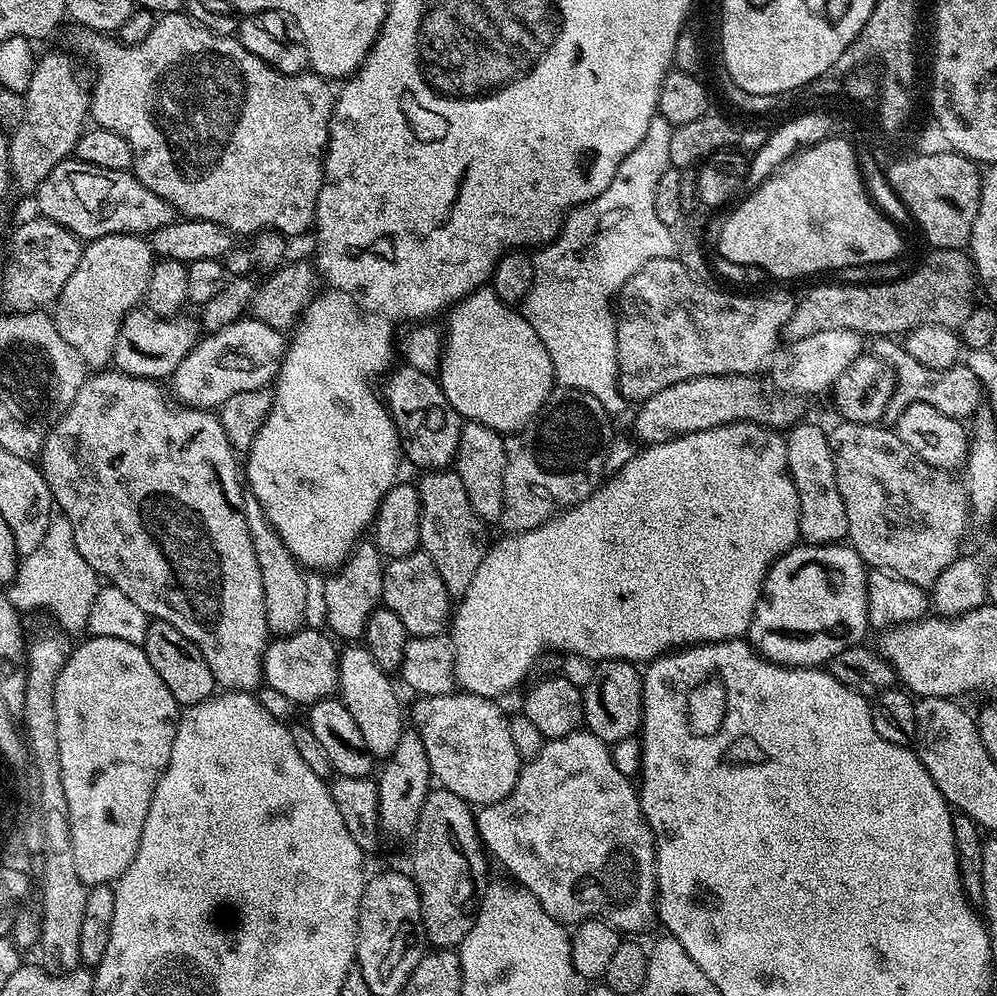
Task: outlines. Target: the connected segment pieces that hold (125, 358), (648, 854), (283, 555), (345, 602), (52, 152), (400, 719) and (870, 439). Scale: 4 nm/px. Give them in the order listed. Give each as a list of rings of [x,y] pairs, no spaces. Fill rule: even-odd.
[[[137,306],[126,314],[114,342],[111,363],[115,371],[125,372],[138,378],[157,382],[171,377],[172,371],[190,354],[202,335],[202,329],[195,319],[187,320],[184,314],[156,316],[144,306]]]
[[[577,730],[562,738],[547,741],[538,750],[534,759],[527,761],[521,767],[513,792],[501,801],[481,807],[475,813],[476,829],[480,831],[483,847],[490,853],[491,859],[496,860],[513,876],[515,883],[521,889],[528,891],[541,904],[542,909],[557,923],[563,926],[575,926],[583,920],[605,920],[612,928],[621,934],[636,934],[647,926],[656,915],[656,839],[652,837],[650,826],[642,814],[640,794],[637,785],[626,774],[621,774],[614,767],[612,749],[598,739],[594,733],[587,730]]]
[[[250,494],[244,498],[244,517],[250,534],[250,546],[254,546],[254,558],[258,558],[258,571],[262,574],[262,598],[266,602],[266,622],[273,637],[291,636],[305,627],[306,582],[305,569],[290,554],[286,542],[274,530],[266,518],[264,507]]]
[[[357,543],[352,555],[331,573],[332,577],[324,580],[324,597],[326,598],[327,631],[337,641],[356,642],[363,637],[366,622],[375,608],[381,607],[384,598],[384,566],[375,543]]]
[[[48,52],[37,59],[30,74],[30,86],[24,91],[26,114],[21,124],[10,133],[8,161],[12,178],[28,194],[35,193],[54,166],[75,153],[76,144],[90,120],[89,85],[80,77],[77,61],[65,52]]]
[[[348,646],[340,652],[338,666],[339,699],[343,700],[346,710],[350,710],[354,722],[358,722],[358,730],[362,730],[362,739],[366,742],[366,750],[374,758],[387,758],[398,746],[398,738],[406,731],[406,712],[400,709],[400,696],[392,685],[393,677],[374,662],[374,654],[370,654],[363,646]]]
[[[849,420],[836,422],[836,425],[828,432],[828,441],[834,458],[834,474],[838,478],[838,494],[842,494],[842,506],[846,506],[847,539],[850,541],[850,547],[863,558],[869,569],[893,572],[895,576],[906,578],[906,582],[914,582],[919,588],[931,589],[939,575],[961,555],[960,543],[964,540],[964,531],[970,528],[968,490],[965,481],[960,476],[959,480],[949,469],[935,468],[930,466],[930,462],[922,462],[922,458],[918,458],[918,454],[914,454],[914,450],[910,450],[910,446],[906,446],[906,442],[902,442],[902,438],[898,438],[891,427],[881,426],[879,423],[855,424]]]

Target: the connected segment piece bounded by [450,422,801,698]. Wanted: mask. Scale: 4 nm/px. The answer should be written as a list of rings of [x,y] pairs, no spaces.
[[[747,422],[720,424],[716,428],[679,436],[661,444],[649,444],[641,447],[636,456],[630,458],[622,470],[618,470],[618,474],[607,477],[590,494],[590,498],[581,504],[564,509],[559,516],[552,517],[528,532],[505,535],[505,540],[497,544],[495,541],[489,547],[486,558],[482,558],[482,566],[478,566],[478,574],[474,574],[466,594],[459,597],[450,620],[457,685],[467,693],[500,698],[503,692],[510,691],[519,680],[523,681],[532,663],[549,650],[565,653],[569,657],[585,656],[591,662],[651,662],[658,656],[693,644],[716,644],[719,640],[741,639],[754,618],[768,569],[801,539],[798,490],[794,490],[794,482],[788,473],[787,449],[788,441],[777,429]]]

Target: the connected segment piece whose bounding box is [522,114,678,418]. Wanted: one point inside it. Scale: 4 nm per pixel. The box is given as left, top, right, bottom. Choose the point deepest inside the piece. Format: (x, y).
(577, 277)

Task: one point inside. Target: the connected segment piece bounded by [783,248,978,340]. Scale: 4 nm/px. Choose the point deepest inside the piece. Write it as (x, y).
(941, 291)

